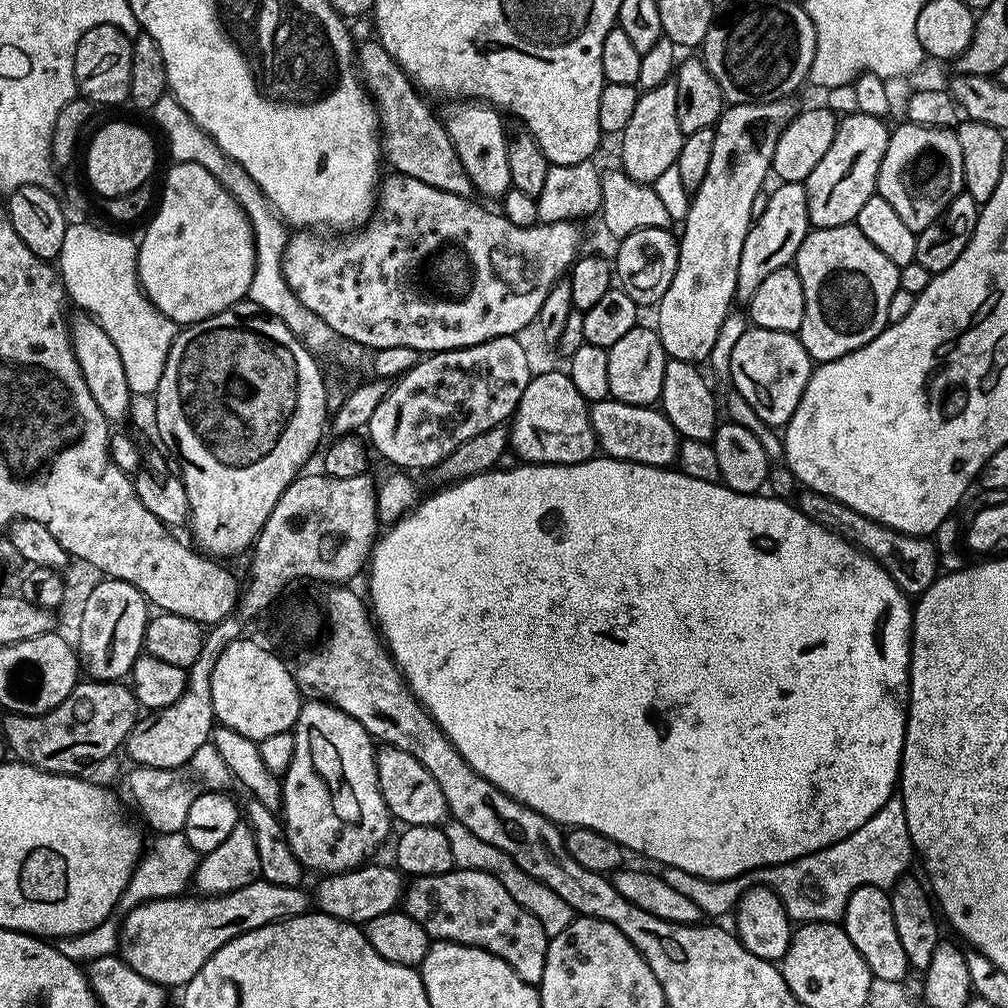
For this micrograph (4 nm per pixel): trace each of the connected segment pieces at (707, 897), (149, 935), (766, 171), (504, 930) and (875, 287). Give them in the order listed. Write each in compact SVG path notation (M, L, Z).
M893 794L881 806L878 814L874 814L874 818L870 818L870 822L858 826L858 830L854 830L854 834L850 834L822 850L811 852L809 856L799 856L797 860L791 860L789 864L773 864L757 868L754 872L735 876L732 880L703 880L694 874L686 874L686 870L678 870L677 868L664 868L662 875L669 886L674 886L674 890L679 890L685 898L690 898L691 901L697 903L705 917L724 916L727 912L729 915L735 909L741 896L749 888L759 886L772 889L772 893L779 898L782 906L787 910L789 917L793 921L836 922L843 917L846 902L850 898L850 894L854 894L854 890L858 890L858 886L869 884L870 886L891 890L901 876L909 871L908 863L911 860L914 860L914 849L910 838L910 830L906 826L906 810L899 794Z
M257 878L224 896L197 898L181 894L148 900L127 909L124 928L122 924L118 932L118 948L122 959L138 970L142 978L150 978L150 982L162 984L168 990L179 989L190 983L194 974L198 974L204 963L219 948L226 946L226 942L267 924L279 924L281 920L305 915L310 908L310 896L302 889L300 886L278 886Z
M791 99L782 100L766 100L762 104L734 104L725 107L721 112L719 120L714 125L716 137L714 138L713 153L710 155L710 164L708 173L702 178L699 188L695 189L692 205L688 208L688 213L684 216L684 233L679 233L678 243L680 245L680 253L678 254L678 266L676 273L672 279L672 284L666 290L666 294L662 294L660 303L655 309L656 321L654 327L656 333L660 335L660 341L664 347L664 352L670 360L681 360L683 356L693 356L697 362L707 361L708 356L714 350L714 342L718 339L718 330L722 330L722 322L726 322L729 312L733 311L734 301L736 300L736 282L738 280L738 258L742 258L742 242L746 242L746 234L751 226L754 210L754 198L765 187L764 179L769 179L772 170L772 159L774 158L774 146L778 146L778 138L782 134L782 130L795 118L798 111L797 105L792 105Z
M456 868L437 876L418 876L407 885L402 908L410 918L414 918L414 922L418 922L418 926L422 926L422 930L426 930L426 934L433 941L449 940L455 944L465 944L486 950L505 960L510 970L514 970L514 974L522 978L522 982L539 985L542 970L546 970L546 950L550 937L546 934L546 930L542 930L542 922L538 922L538 918L534 918L530 910L518 906L518 902L510 898L506 886L502 886L498 878L482 870L466 870L465 868Z
M855 223L834 226L833 228L817 228L809 231L808 236L804 239L802 246L798 250L794 267L798 278L802 278L802 294L806 298L806 310L804 311L802 326L800 327L798 335L802 346L808 352L809 358L814 362L842 358L854 350L864 348L866 342L873 340L883 328L888 327L889 322L886 310L890 307L890 298L894 298L894 294L900 289L900 270L894 262L890 262L890 258L886 258L886 254L882 254L882 250L878 250L878 246L874 246L874 242L870 242L870 238L866 238L866 234L862 234L862 230L856 228Z

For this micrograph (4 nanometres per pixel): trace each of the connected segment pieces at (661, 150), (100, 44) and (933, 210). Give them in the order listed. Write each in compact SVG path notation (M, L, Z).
M669 82L640 92L638 106L634 106L634 115L619 140L618 164L629 178L652 186L659 176L673 171L685 140L684 131L678 126L678 90L675 83Z
M96 24L82 38L74 54L74 74L79 95L96 106L120 104L130 97L130 64L132 40L123 27L114 24Z
M901 122L897 128L891 129L886 146L886 154L882 158L882 166L878 170L876 191L890 206L894 206L898 218L910 226L910 230L919 233L926 230L950 206L950 202L959 192L964 191L964 175L962 174L962 146L958 146L958 138L952 128L931 128L928 124L909 124Z

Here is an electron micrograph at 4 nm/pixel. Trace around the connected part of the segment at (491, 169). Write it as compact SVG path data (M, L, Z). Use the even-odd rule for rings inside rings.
M483 102L453 104L456 105L446 115L446 127L454 142L454 150L458 150L458 158L462 158L462 166L466 166L466 174L470 174L473 189L484 196L503 198L512 187L510 165L506 159L508 134L505 117L493 105Z

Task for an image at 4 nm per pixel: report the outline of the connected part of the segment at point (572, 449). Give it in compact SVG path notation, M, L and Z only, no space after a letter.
M564 370L533 376L520 399L520 405L510 417L510 448L521 461L530 464L581 464L597 455L596 435L590 422L589 401L578 394L574 382Z

